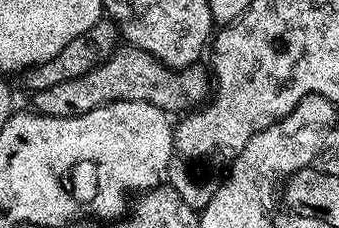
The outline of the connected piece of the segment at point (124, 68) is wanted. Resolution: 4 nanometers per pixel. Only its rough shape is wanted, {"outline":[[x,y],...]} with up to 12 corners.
{"outline":[[119,47],[93,71],[34,93],[46,117],[114,101],[168,115],[204,104],[209,73]]}

